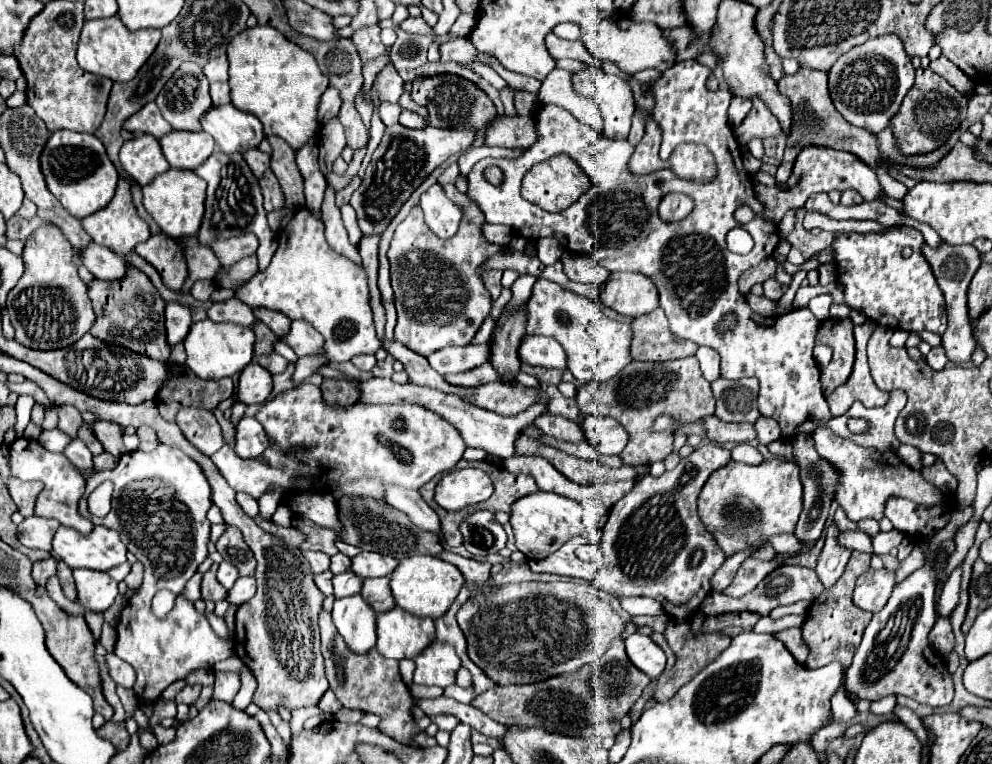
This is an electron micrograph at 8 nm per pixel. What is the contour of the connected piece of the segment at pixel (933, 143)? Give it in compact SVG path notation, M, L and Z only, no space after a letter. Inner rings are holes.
M930 68L916 70L916 82L912 90L906 94L900 112L892 118L892 130L898 138L898 144L906 156L924 154L936 150L946 138L960 126L966 118L966 96L960 94L954 86L950 86L942 76L932 72Z

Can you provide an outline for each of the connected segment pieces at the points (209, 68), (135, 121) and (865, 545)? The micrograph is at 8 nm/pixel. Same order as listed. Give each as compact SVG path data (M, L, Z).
M218 56L214 60L210 60L204 66L204 74L210 82L226 82L228 80L228 58L226 56Z
M156 102L146 104L140 112L130 116L130 120L126 120L124 128L132 134L152 134L158 140L172 130L172 126L162 118Z
M846 530L840 534L840 544L850 548L850 550L860 550L860 552L868 552L872 554L872 538L866 532L860 530Z

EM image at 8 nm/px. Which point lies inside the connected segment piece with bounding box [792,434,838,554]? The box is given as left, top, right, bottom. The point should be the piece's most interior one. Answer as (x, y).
(819, 478)

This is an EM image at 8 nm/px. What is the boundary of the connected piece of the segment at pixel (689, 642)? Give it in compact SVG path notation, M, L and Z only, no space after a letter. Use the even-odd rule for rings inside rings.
M670 620L662 634L664 634L666 640L670 640L668 644L676 654L676 664L656 678L656 686L654 686L654 692L652 692L654 702L670 700L686 682L690 682L696 676L696 672L700 672L708 662L712 662L730 644L730 636L726 636L726 634L714 632L714 634L698 634L698 636L694 636L690 632L688 622L676 622L676 620Z

